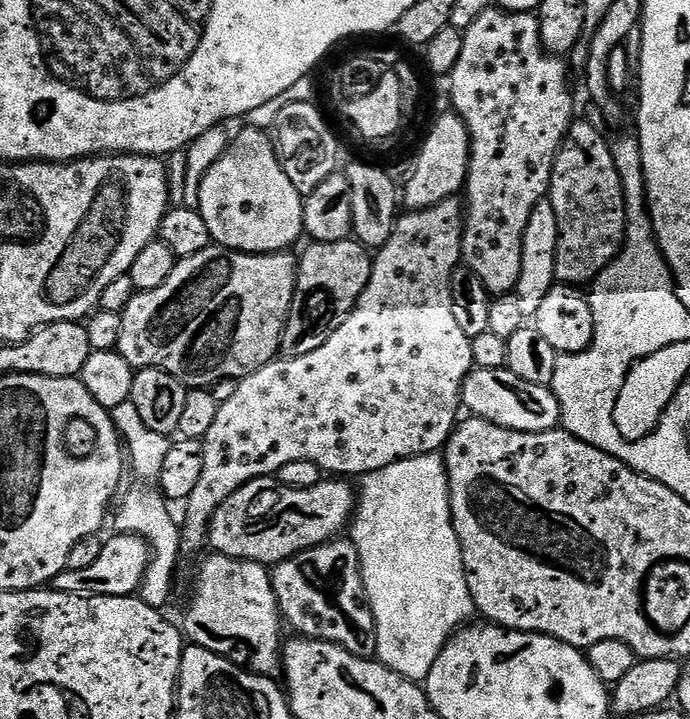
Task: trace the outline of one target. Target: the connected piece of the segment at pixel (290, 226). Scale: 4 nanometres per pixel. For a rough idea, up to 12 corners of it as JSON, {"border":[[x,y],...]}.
{"border":[[235,133],[200,183],[213,241],[282,252],[304,201],[272,137]]}

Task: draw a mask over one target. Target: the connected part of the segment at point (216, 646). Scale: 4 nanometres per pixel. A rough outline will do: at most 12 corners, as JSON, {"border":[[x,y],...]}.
{"border":[[201,562],[185,634],[275,677],[282,613],[271,571]]}

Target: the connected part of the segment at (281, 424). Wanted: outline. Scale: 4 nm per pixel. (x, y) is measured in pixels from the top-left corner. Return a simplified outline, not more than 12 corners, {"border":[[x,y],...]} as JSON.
{"border":[[459,199],[408,210],[356,309],[237,383],[181,553],[286,462],[447,445],[473,371]]}

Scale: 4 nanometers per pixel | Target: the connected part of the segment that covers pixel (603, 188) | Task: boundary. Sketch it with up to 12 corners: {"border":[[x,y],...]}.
{"border":[[577,119],[554,162],[557,281],[587,285],[620,255],[612,145]]}

